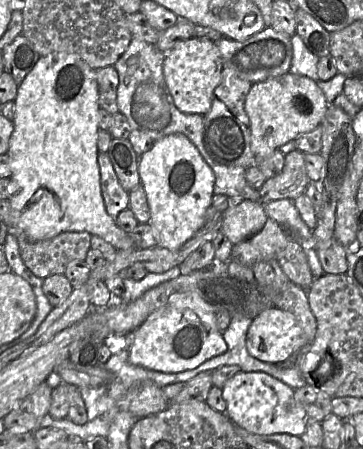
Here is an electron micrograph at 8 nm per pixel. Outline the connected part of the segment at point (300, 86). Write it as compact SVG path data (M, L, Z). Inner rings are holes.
M286 73L254 83L245 98L244 110L249 118L251 150L257 163L278 147L294 140L299 134L318 126L327 109L324 94L317 82L306 76Z

